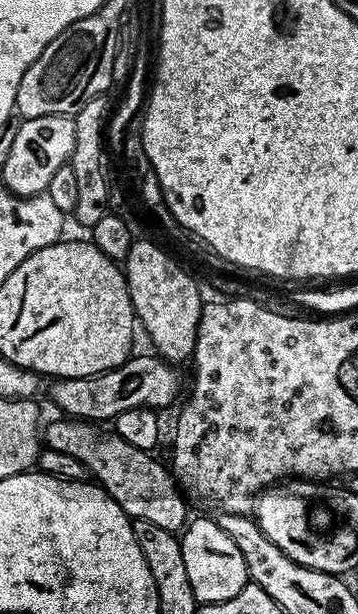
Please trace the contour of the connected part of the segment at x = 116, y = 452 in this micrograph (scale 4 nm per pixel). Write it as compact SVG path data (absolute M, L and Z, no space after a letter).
M57 417L50 424L44 427L44 443L51 451L69 453L76 457L80 465L86 467L87 472L92 476L93 482L102 490L107 491L114 498L116 505L124 509L124 513L130 516L131 520L143 519L152 521L152 525L160 525L160 529L178 533L185 528L188 522L186 515L186 503L183 492L180 490L169 466L166 467L149 451L136 449L136 445L128 445L128 441L121 439L119 435L111 433L109 430L101 431L101 426L90 421L79 421L69 417Z

